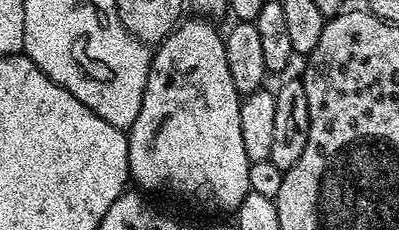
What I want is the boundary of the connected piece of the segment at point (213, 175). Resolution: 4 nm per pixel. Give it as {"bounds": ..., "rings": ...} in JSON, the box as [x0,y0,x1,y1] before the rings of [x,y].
{"bounds":[127,18,250,213],"rings":[[[186,18],[178,23],[177,28],[152,52],[149,76],[147,77],[147,85],[143,93],[143,105],[139,109],[139,117],[135,117],[132,127],[128,128],[127,131],[129,137],[129,177],[142,192],[170,191],[171,194],[178,195],[179,198],[186,199],[189,203],[198,203],[199,206],[206,207],[209,211],[235,213],[239,209],[243,197],[247,197],[250,193],[250,162],[247,152],[243,150],[243,133],[239,133],[239,109],[241,108],[242,96],[237,94],[235,81],[231,81],[231,69],[227,69],[227,49],[225,48],[222,32],[220,30],[217,32],[209,24],[212,22],[208,18],[192,18]]]}

